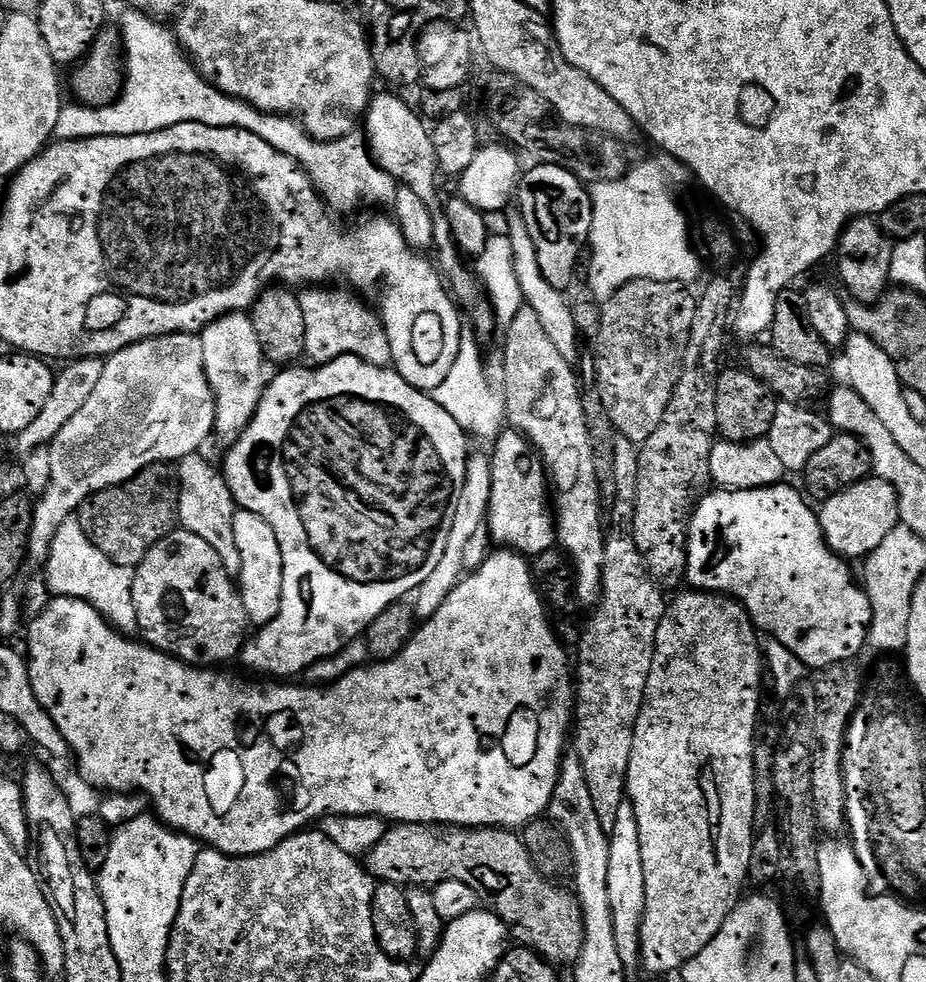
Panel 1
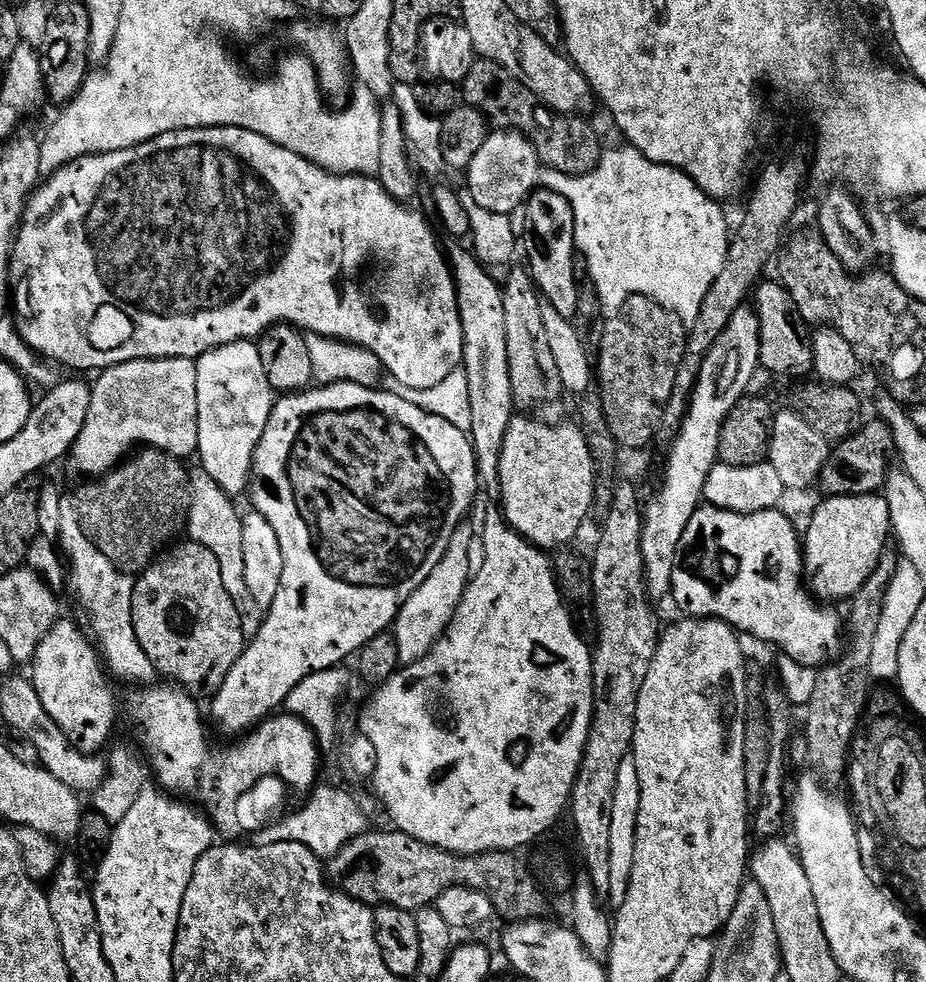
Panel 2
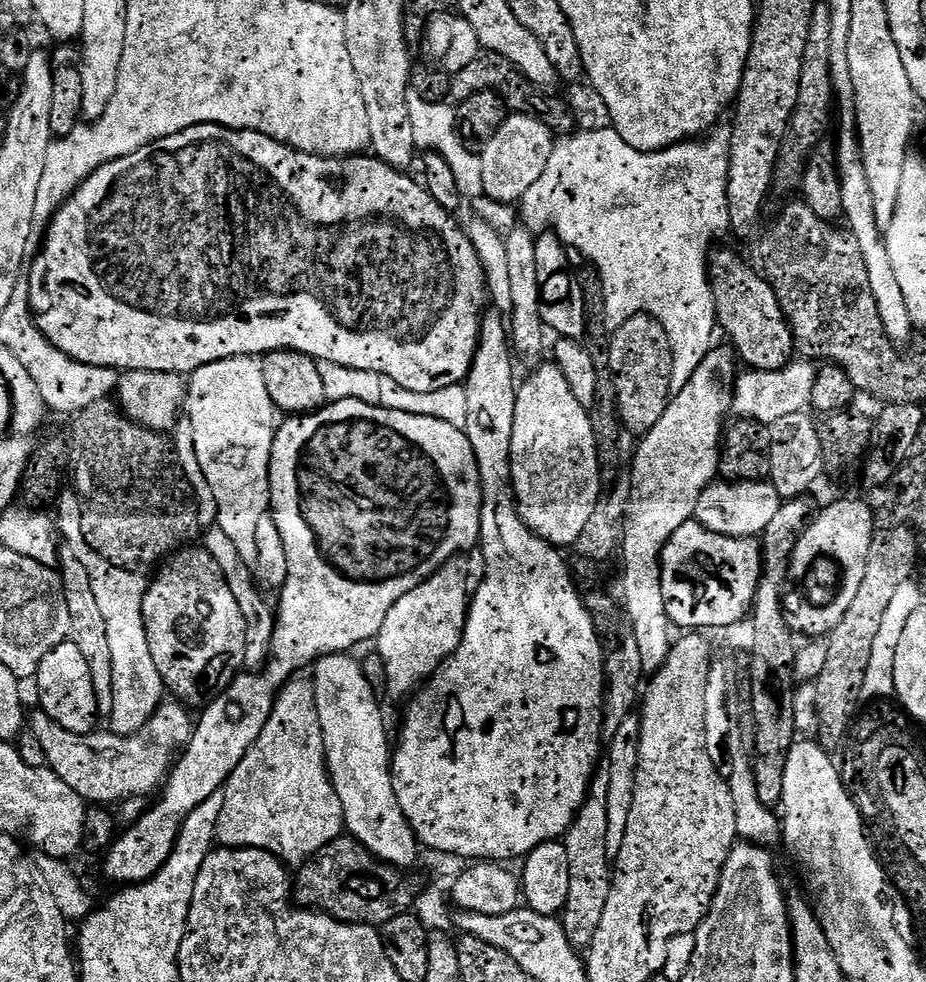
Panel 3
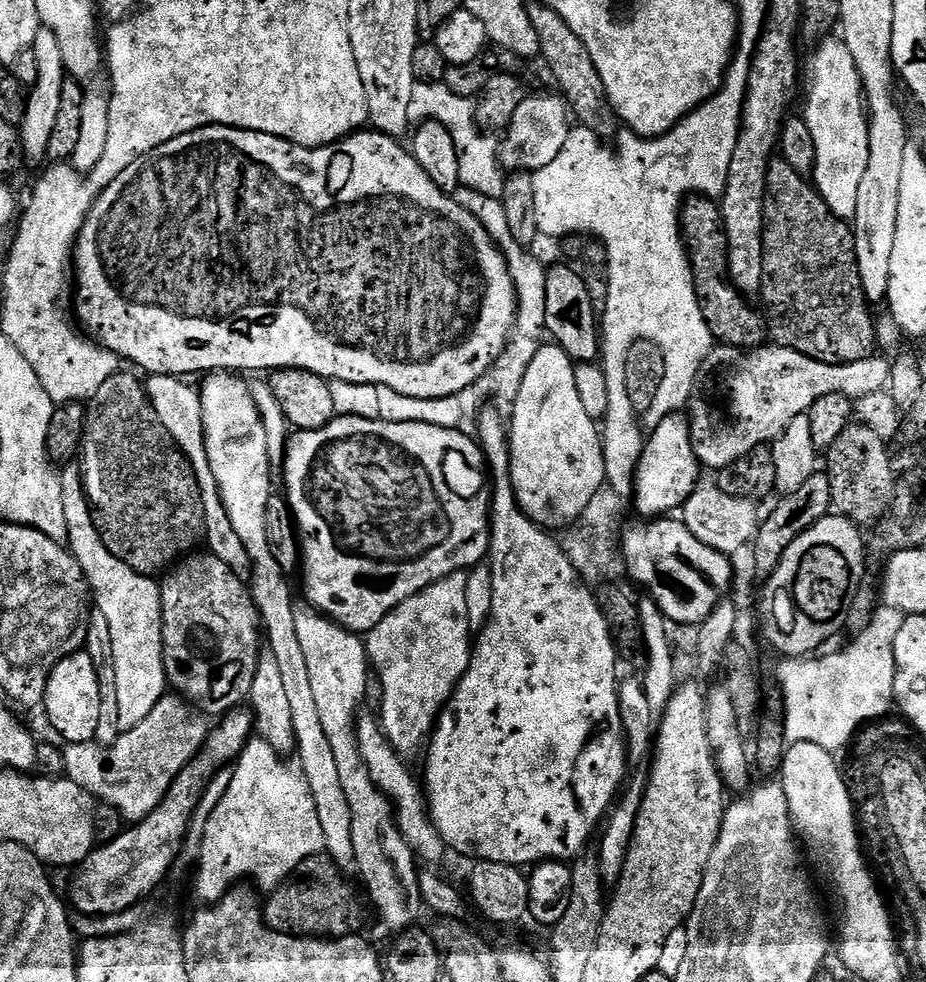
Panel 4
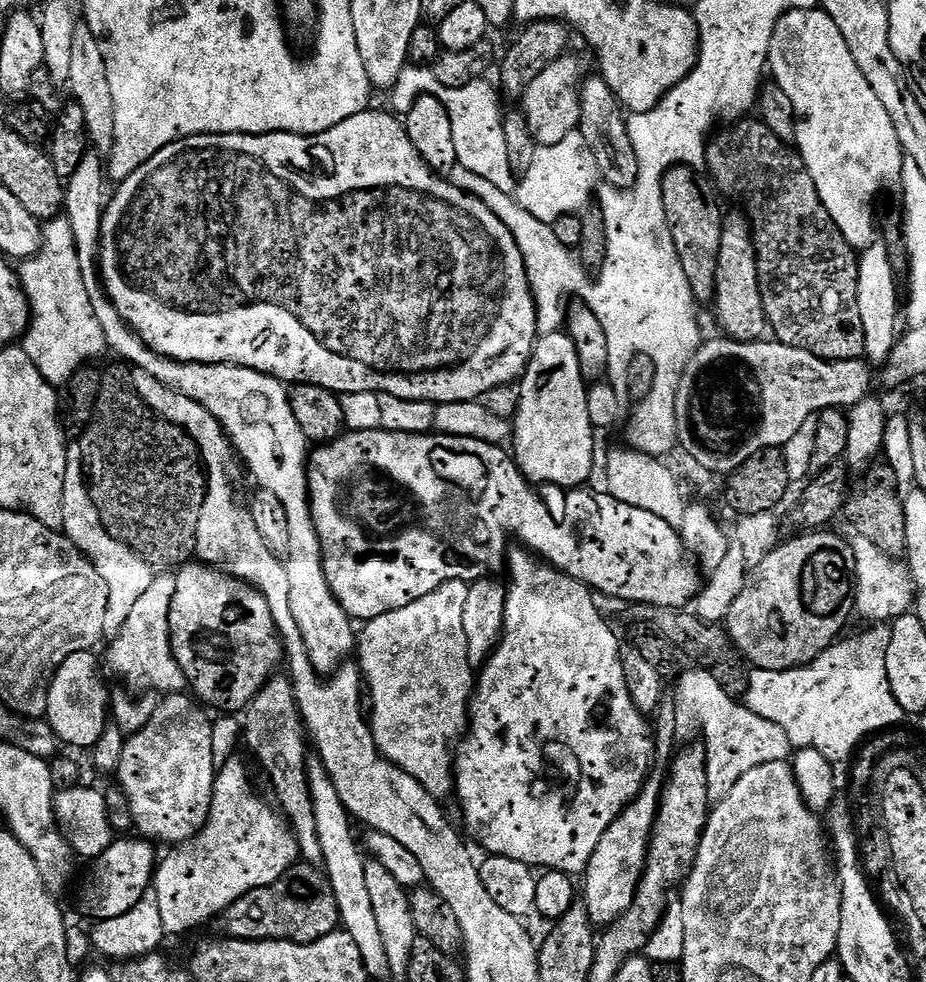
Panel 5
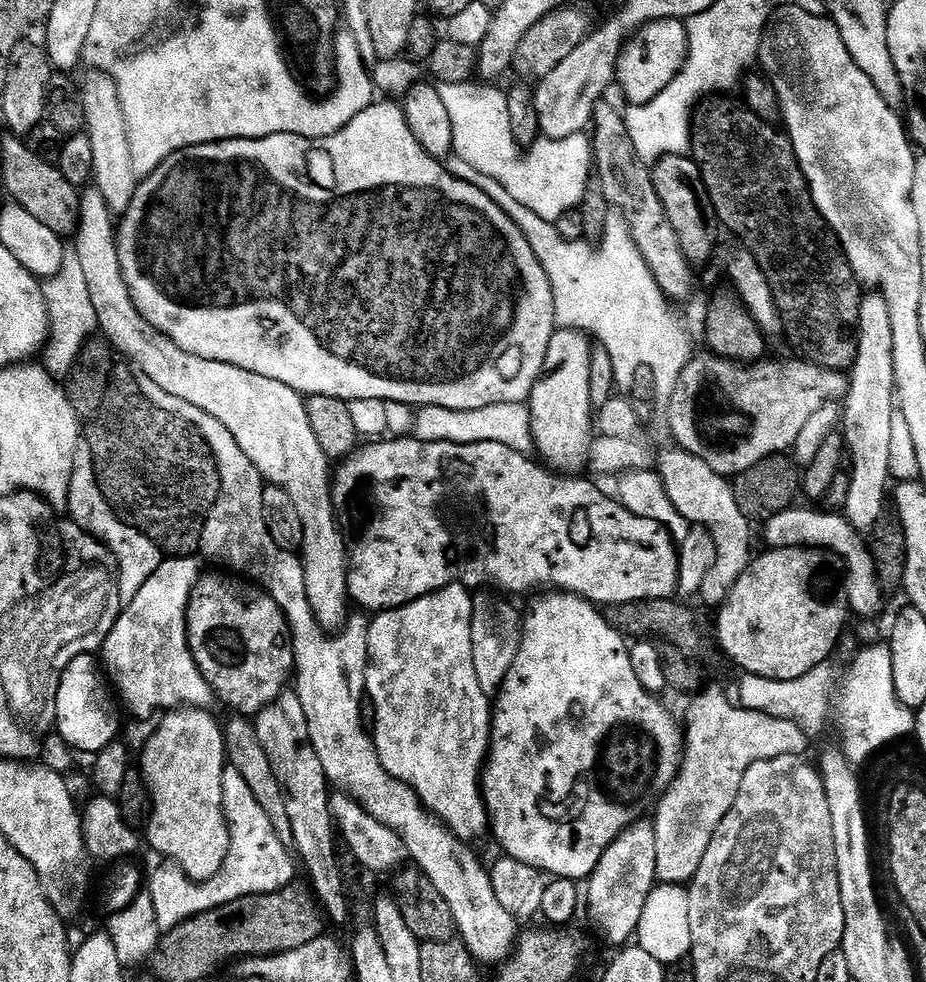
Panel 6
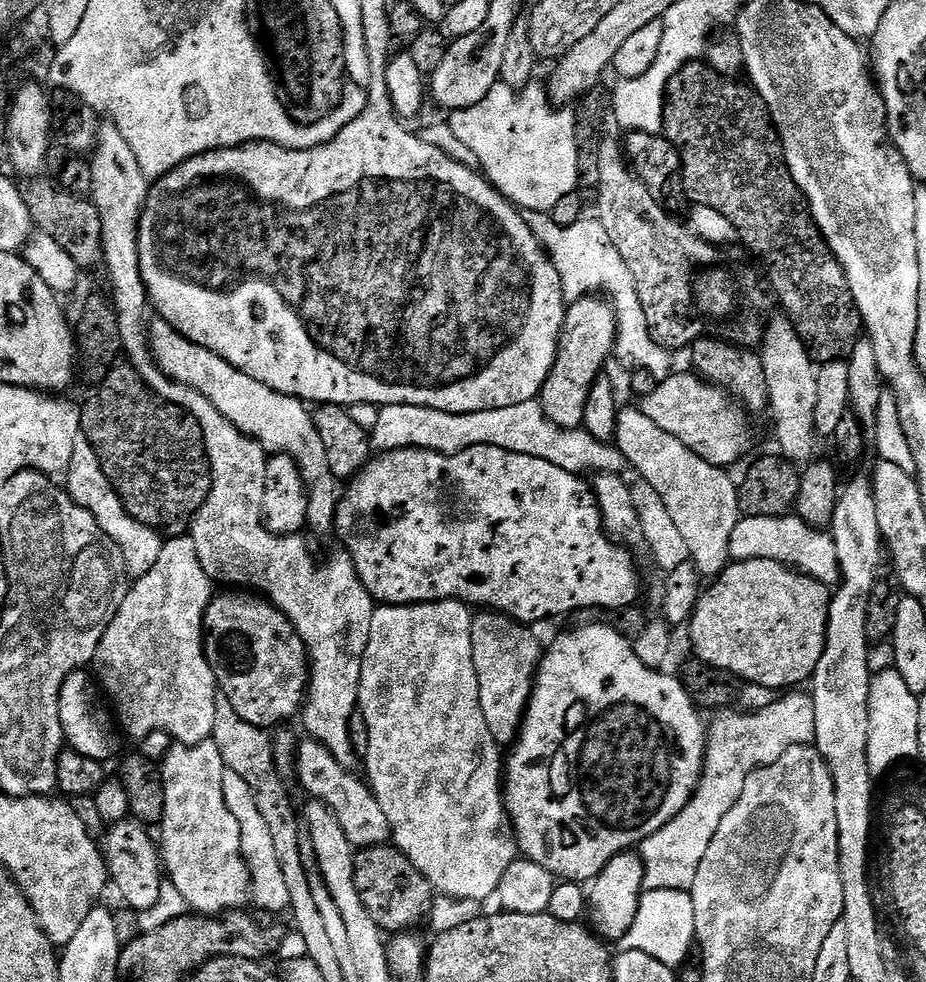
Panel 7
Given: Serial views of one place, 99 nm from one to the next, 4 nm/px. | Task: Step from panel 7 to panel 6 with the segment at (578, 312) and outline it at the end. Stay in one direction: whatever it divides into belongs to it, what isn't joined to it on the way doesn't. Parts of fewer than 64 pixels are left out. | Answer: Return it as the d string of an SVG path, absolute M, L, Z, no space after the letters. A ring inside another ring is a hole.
M571 326L561 327L550 340L544 375L532 387L526 404L527 410L532 411L532 440L545 461L572 464L589 455L594 439L594 405L590 398L593 347L593 341L584 332Z

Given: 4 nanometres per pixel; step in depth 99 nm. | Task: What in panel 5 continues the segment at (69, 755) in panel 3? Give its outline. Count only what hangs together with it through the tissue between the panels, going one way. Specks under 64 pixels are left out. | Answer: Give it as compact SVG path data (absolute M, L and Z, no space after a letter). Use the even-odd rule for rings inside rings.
M168 694L157 703L146 727L131 733L125 739L121 764L114 776L115 779L120 779L118 787L130 802L135 831L149 841L161 840L164 844L172 844L168 846L187 844L192 837L203 830L204 823L208 820L212 809L212 795L216 789L218 765L216 763L217 737L212 735L213 721L208 720L207 714L209 715L191 695Z

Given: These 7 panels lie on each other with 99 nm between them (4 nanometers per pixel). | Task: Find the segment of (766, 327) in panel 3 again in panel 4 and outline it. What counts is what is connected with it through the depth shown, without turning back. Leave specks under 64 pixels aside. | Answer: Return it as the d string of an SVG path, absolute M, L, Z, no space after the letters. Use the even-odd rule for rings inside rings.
M689 196L680 210L680 230L690 249L688 261L692 263L698 306L702 310L702 318L706 318L706 326L710 326L713 341L745 350L761 347L766 340L765 317L759 307L748 305L751 303L744 293L728 279L728 239L719 203L706 196Z

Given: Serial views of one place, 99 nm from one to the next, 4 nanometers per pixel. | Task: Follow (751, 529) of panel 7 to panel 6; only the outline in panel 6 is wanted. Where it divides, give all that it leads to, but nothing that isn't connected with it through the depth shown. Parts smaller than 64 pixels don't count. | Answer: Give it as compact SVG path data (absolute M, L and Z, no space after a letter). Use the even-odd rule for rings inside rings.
M793 506L782 514L774 514L763 525L764 540L769 549L773 548L819 548L833 557L844 559L844 568L848 577L843 577L842 584L848 594L848 606L860 618L875 617L880 608L882 589L876 577L876 564L872 560L872 553L866 547L855 528L848 523L843 515L832 510L815 512L812 508Z

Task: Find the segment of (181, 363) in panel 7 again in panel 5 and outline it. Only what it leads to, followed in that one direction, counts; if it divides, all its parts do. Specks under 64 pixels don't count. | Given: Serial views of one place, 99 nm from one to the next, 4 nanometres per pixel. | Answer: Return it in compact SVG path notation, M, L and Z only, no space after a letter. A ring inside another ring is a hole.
M96 154L82 158L82 166L78 166L78 170L66 181L64 208L66 216L68 212L67 225L76 239L76 253L86 294L90 294L90 303L102 326L107 347L112 352L116 351L122 359L129 360L124 362L132 368L146 370L146 374L158 378L162 386L170 386L170 390L186 394L186 398L210 410L210 414L214 414L214 418L228 433L235 455L244 459L249 474L256 479L255 487L269 491L281 502L290 532L286 553L290 614L294 614L294 622L298 622L298 630L314 670L327 678L346 663L351 652L353 655L357 651L358 632L357 629L352 629L352 617L346 614L346 610L342 610L342 606L334 598L324 573L320 535L312 517L312 502L308 495L310 442L306 434L302 434L298 418L294 418L288 397L289 389L265 372L240 368L236 364L179 364L177 360L160 356L152 348L147 348L140 335L122 319L104 291L98 271L100 231L106 207L106 164L99 158L101 159Z

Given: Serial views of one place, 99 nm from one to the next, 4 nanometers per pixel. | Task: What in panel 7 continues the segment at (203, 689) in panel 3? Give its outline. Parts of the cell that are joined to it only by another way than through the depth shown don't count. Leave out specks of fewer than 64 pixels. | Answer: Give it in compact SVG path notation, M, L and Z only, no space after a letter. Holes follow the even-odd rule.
M224 590L228 592L224 592L221 594L213 595L212 601L208 604L208 609L206 610L206 614L204 615L204 653L206 654L206 658L210 662L210 666L214 670L214 678L216 679L219 691L224 692L226 698L230 700L230 703L232 706L234 706L234 710L238 712L238 714L241 716L242 719L244 719L246 722L253 724L256 728L263 728L265 730L272 730L275 729L277 726L275 724L280 724L283 722L283 720L288 720L291 718L292 715L299 713L301 711L302 705L305 703L306 700L306 693L308 690L308 682L310 679L310 661L308 659L308 650L305 648L304 643L302 642L302 638L299 636L298 633L296 633L296 627L286 617L284 617L284 613L280 611L279 608L276 607L275 604L269 602L267 599L261 598L259 595L256 594L249 594L247 591L244 590Z

